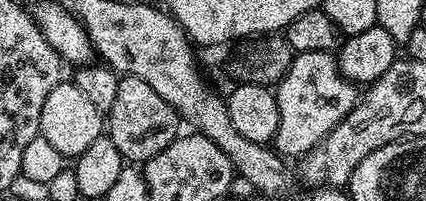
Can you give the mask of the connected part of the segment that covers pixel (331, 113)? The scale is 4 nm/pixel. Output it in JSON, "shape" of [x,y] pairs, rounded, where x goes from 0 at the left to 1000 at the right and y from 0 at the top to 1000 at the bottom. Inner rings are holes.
{"shape":[[[761,259],[692,264],[674,338],[671,373],[648,428],[648,483],[657,537],[657,617],[638,711],[655,771],[721,766],[840,502],[845,468],[833,413],[805,398],[789,363],[784,269]]]}

